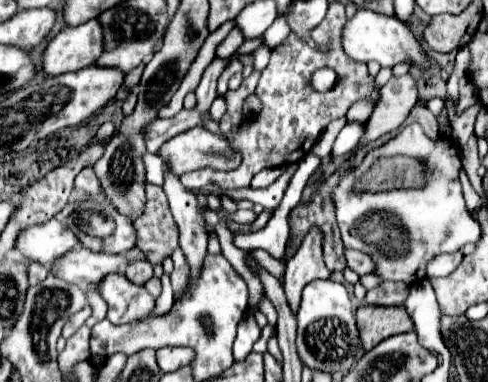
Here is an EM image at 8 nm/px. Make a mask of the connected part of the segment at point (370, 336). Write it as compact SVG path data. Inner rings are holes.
M360 306L356 324L364 350L372 350L382 340L414 330L414 324L402 306Z

